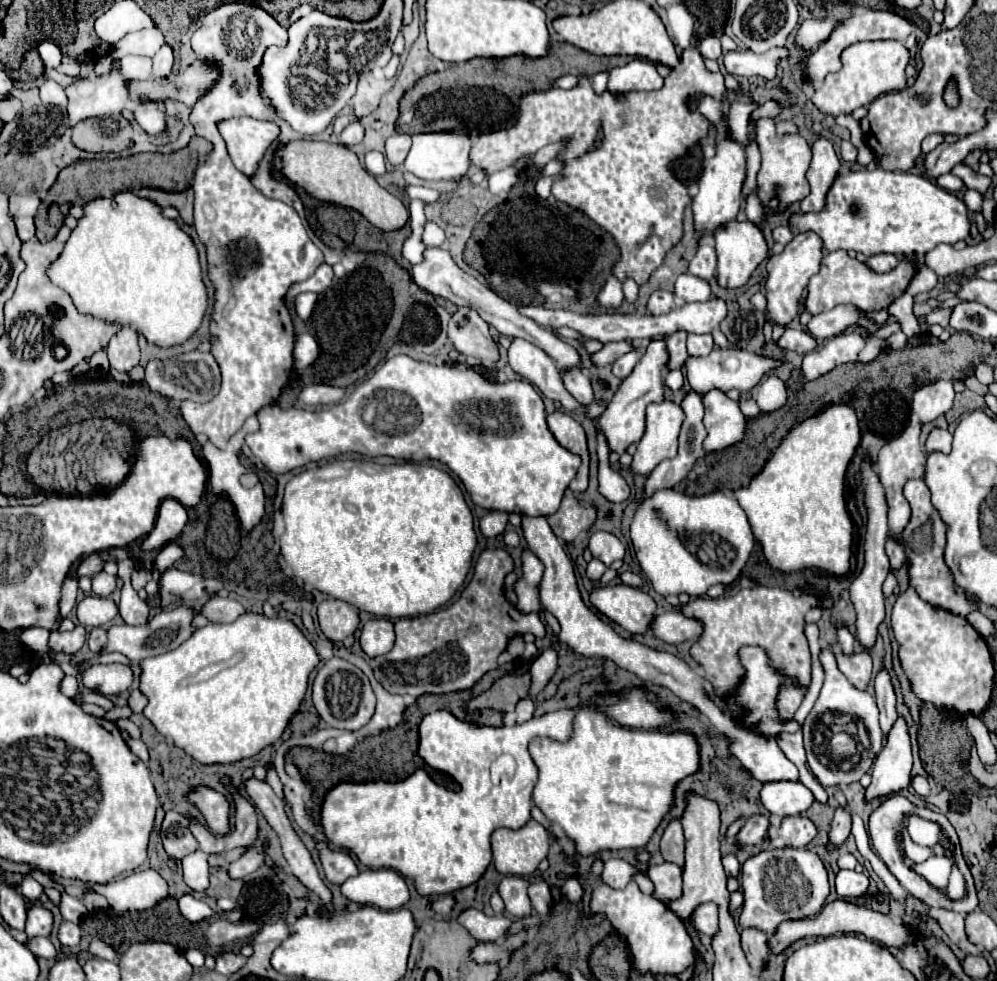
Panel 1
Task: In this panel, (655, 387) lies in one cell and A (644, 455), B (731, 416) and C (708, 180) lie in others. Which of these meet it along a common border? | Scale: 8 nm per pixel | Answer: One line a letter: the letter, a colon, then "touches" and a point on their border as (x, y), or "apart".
A: touches (645, 417)
B: apart
C: apart

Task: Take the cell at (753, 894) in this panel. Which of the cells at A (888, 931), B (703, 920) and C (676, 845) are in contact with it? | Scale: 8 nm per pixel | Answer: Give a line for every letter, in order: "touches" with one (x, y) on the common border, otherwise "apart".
A: touches (798, 919)
B: apart
C: apart

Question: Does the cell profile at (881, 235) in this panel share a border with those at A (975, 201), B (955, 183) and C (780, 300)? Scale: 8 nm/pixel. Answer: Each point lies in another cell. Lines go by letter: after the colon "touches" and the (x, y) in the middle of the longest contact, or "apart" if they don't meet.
A: touches (967, 206)
B: touches (944, 187)
C: touches (815, 233)

